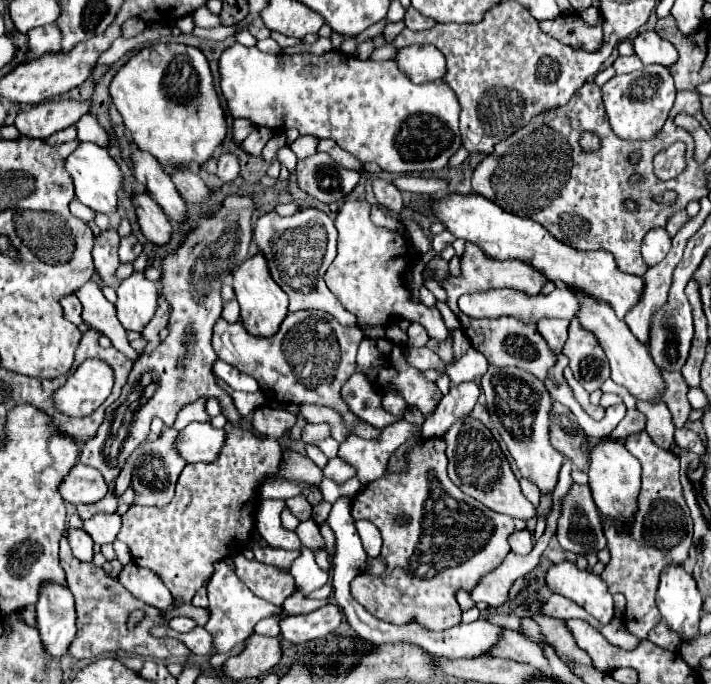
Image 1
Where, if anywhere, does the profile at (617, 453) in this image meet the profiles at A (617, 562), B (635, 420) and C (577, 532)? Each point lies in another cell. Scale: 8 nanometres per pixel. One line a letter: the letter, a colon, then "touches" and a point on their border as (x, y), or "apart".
A: touches (639, 490)
B: touches (617, 436)
C: touches (593, 499)

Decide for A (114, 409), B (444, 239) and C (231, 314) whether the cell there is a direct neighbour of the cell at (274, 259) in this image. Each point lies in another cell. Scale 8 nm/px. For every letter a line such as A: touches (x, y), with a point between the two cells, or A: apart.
A: touches (252, 226)
B: apart
C: apart

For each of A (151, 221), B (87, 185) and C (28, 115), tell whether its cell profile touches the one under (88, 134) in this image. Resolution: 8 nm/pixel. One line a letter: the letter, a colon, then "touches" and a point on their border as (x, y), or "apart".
A: apart
B: touches (92, 141)
C: touches (80, 117)

